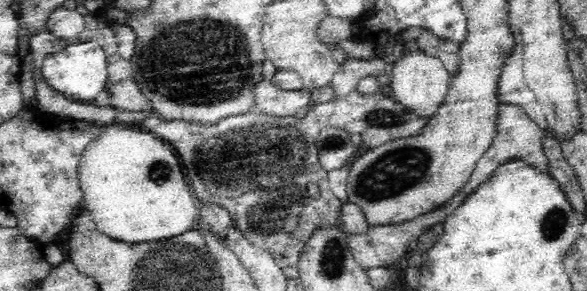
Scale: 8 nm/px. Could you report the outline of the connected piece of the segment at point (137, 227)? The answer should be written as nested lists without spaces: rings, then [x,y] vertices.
[[[113,122],[98,129],[99,135],[89,140],[78,163],[81,205],[90,211],[97,229],[112,238],[137,243],[175,237],[196,228],[199,218],[197,197],[187,181],[184,164],[175,147],[136,123],[121,125]]]

